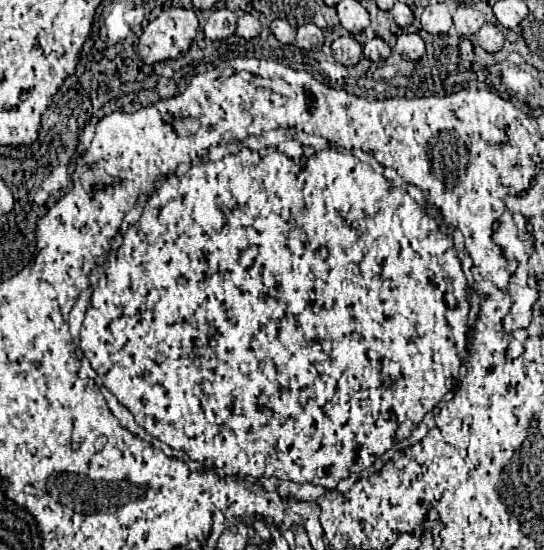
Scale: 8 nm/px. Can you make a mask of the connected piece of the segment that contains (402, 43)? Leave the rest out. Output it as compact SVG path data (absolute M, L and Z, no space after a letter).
M402 34L396 42L396 52L406 60L418 60L424 56L424 40L420 34Z

